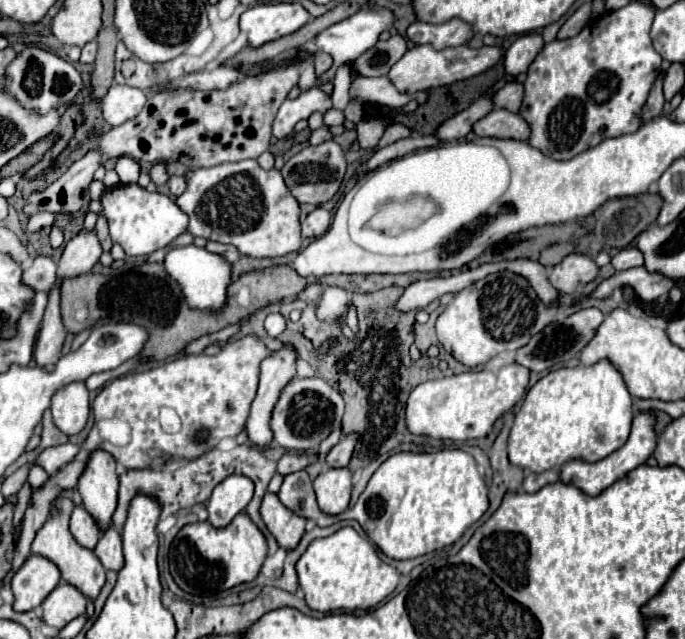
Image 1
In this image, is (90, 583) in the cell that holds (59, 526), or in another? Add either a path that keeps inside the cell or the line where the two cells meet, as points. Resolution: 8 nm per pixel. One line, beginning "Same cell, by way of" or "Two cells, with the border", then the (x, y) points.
Same cell, by way of (72, 558)

